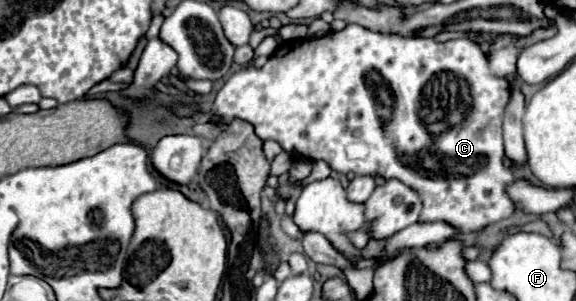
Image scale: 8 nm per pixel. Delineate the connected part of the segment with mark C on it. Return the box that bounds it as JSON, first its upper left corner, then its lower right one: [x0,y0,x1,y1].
[193,24,517,234]

